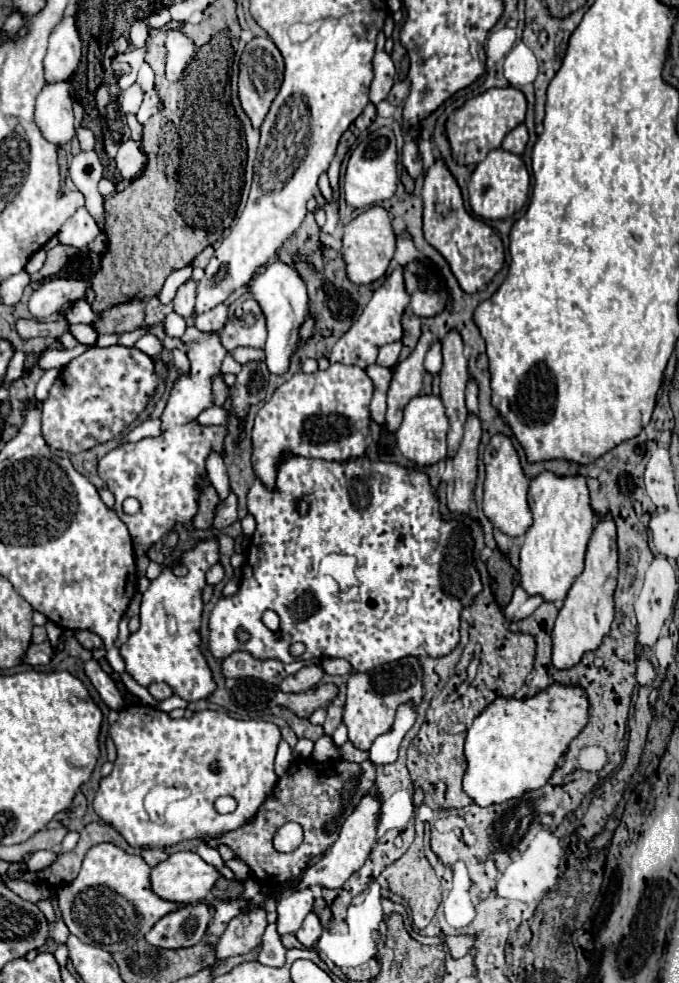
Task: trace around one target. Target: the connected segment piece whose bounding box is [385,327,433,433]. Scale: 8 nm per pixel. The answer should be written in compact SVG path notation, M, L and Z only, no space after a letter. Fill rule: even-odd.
M423 329L423 335L415 347L415 351L399 363L397 373L393 375L393 381L387 391L387 413L385 413L385 427L389 433L395 433L403 419L403 409L411 397L417 397L421 391L421 379L423 379L423 359L431 345L433 335L429 329Z

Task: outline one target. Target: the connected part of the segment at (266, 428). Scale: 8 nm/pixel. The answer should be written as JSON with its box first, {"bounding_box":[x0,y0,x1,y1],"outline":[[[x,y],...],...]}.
{"bounding_box":[251,365,373,489],"outline":[[[329,365],[325,371],[315,371],[311,375],[297,371],[289,381],[285,381],[281,387],[275,389],[271,399],[257,411],[253,431],[251,431],[251,463],[253,471],[267,489],[275,489],[275,473],[277,465],[285,455],[297,455],[297,457],[317,457],[325,461],[349,461],[355,457],[361,457],[367,447],[367,435],[369,435],[369,403],[373,397],[373,381],[367,377],[367,373],[355,365]]]}

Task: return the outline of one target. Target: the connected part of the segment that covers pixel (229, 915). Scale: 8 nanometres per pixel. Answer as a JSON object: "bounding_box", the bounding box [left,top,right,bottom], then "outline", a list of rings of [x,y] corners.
{"bounding_box":[207,899,247,935],"outline":[[[207,899],[211,913],[213,913],[213,921],[207,927],[207,933],[213,935],[221,935],[227,927],[227,923],[243,909],[247,909],[247,901],[243,899],[233,899],[233,901],[221,901],[221,899]]]}

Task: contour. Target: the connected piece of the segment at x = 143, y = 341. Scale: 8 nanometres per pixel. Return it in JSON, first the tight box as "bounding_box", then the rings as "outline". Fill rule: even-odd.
{"bounding_box":[133,335,171,363],"outline":[[[143,335],[133,347],[139,349],[141,353],[147,353],[147,355],[159,355],[165,363],[171,363],[169,355],[163,355],[163,345],[159,343],[159,339],[155,335]]]}

